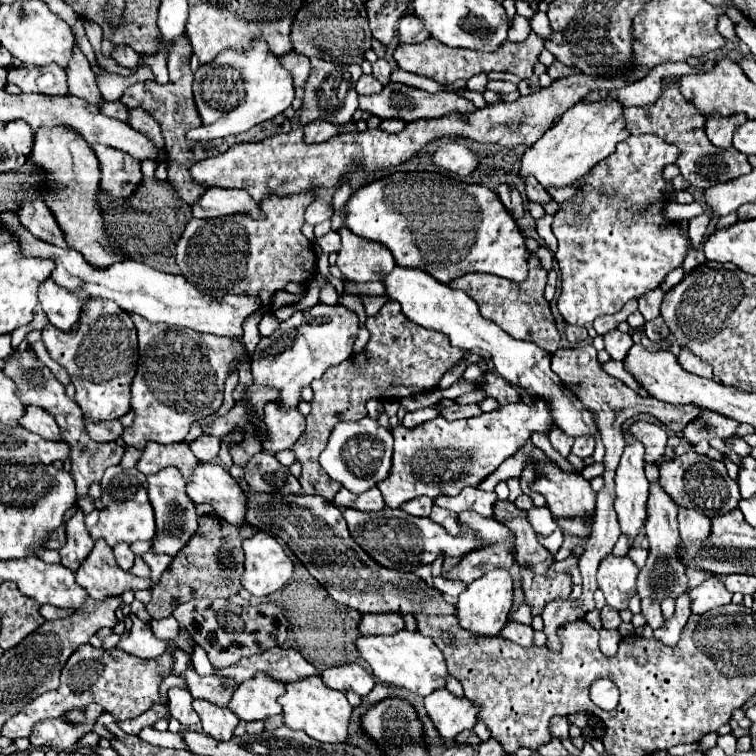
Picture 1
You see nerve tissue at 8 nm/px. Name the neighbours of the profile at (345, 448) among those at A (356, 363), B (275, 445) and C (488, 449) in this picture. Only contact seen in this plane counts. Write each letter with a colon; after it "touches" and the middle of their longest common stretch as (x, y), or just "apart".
A: touches (325, 447)
B: apart
C: touches (391, 457)

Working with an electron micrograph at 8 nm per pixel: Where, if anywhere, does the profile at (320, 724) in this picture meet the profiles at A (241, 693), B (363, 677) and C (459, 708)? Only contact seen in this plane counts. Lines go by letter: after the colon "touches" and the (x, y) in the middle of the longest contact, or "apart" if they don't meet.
A: touches (280, 697)
B: touches (331, 688)
C: apart

